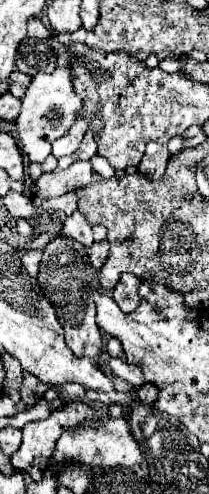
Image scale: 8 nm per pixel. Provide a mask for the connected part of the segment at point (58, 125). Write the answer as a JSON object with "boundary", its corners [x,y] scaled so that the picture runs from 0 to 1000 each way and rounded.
{"boundary":[[[268,138],[239,150],[172,150],[105,198],[105,223],[77,239],[86,283],[144,328],[211,328],[249,308],[249,287],[306,275],[364,243],[364,227],[392,219],[392,202],[364,194],[325,138]]]}

